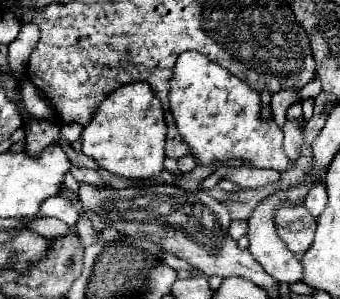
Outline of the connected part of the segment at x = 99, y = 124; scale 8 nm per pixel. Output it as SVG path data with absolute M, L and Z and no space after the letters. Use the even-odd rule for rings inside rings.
M131 82L127 86L119 86L99 104L97 112L93 114L93 120L83 128L83 136L81 136L83 154L93 158L99 164L99 168L103 168L115 176L129 178L129 180L145 180L145 178L157 176L165 170L165 166L163 166L165 134L167 134L167 126L165 126L163 106L161 106L159 98L155 96L155 92L151 90L151 86L147 82Z

